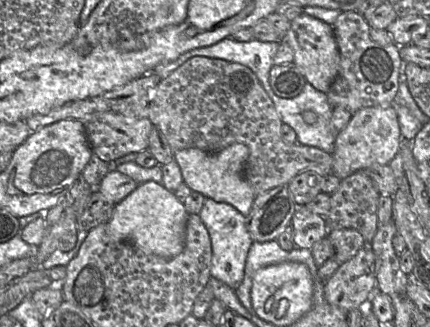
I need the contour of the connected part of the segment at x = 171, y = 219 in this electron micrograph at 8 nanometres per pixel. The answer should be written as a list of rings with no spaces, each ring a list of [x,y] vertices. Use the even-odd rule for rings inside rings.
[[[148,181],[139,184],[125,199],[115,205],[108,222],[109,236],[114,241],[128,242],[143,253],[171,259],[179,255],[185,244],[189,217],[183,203],[163,184]]]

